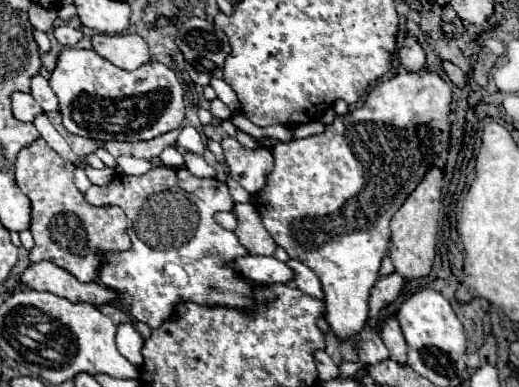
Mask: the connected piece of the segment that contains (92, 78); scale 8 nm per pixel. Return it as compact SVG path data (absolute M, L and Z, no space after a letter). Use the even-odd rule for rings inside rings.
M68 48L60 54L50 84L60 100L66 130L100 142L152 140L180 128L185 118L184 90L176 74L158 62L148 62L128 72L94 50Z

